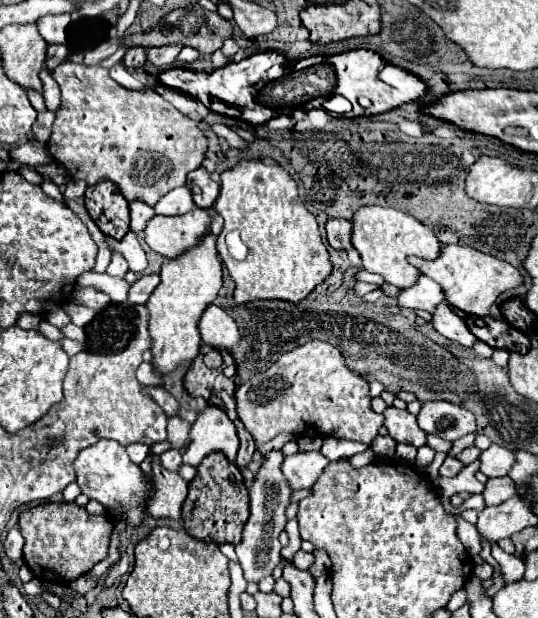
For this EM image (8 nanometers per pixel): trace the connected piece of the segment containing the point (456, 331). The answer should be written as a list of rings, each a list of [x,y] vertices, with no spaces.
[[[440,302],[434,308],[434,312],[432,312],[432,324],[434,324],[434,328],[442,336],[446,336],[452,342],[458,342],[462,346],[472,346],[476,342],[474,336],[470,336],[470,330],[466,328],[464,320],[450,310],[448,302]]]

